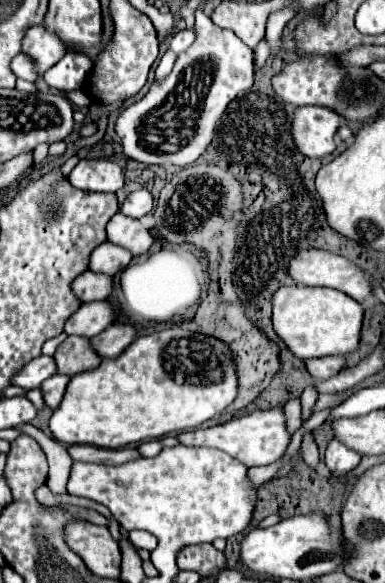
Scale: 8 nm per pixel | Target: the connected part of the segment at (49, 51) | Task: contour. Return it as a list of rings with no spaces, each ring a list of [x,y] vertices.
[[[37,24],[27,30],[23,40],[23,52],[35,60],[39,76],[43,76],[45,70],[49,70],[53,64],[57,64],[57,60],[61,60],[67,48],[59,36],[45,28],[45,24]]]

